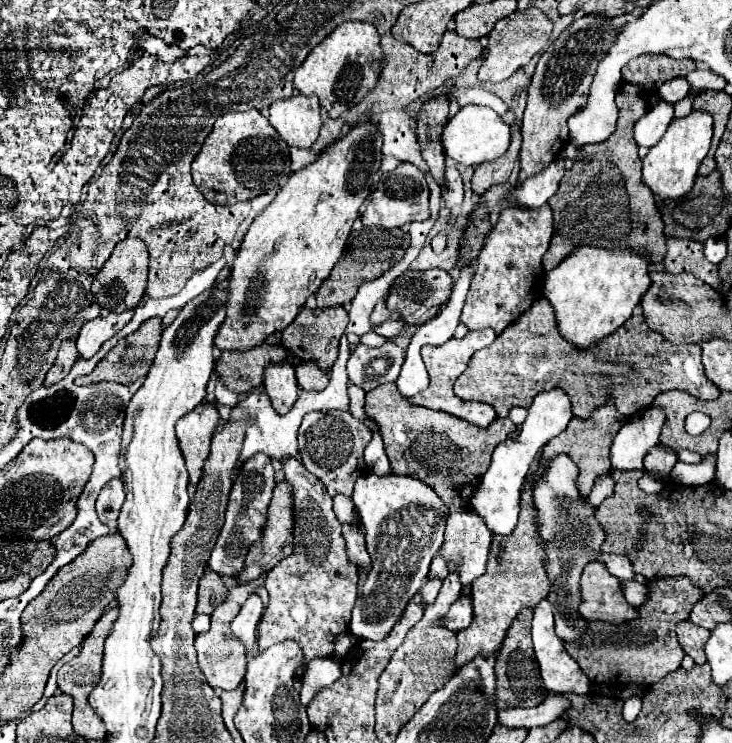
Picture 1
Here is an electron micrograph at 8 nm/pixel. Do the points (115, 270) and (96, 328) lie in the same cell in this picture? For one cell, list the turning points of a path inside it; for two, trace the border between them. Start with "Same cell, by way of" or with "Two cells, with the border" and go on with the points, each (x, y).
Two cells, with the border (109, 311), (114, 311), (115, 313), (122, 313), (127, 309), (134, 310)

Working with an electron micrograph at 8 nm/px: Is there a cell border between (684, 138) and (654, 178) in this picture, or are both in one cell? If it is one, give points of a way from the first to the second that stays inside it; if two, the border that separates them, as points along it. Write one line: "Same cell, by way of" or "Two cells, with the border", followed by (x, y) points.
Same cell, by way of (673, 143)

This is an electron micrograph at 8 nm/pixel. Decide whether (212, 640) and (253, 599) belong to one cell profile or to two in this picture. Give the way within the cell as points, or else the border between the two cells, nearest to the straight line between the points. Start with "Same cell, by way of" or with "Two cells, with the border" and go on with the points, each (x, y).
Two cells, with the border (241, 606), (239, 614), (231, 621), (230, 628), (233, 632), (233, 635), (237, 637), (237, 639), (245, 646), (246, 653)

